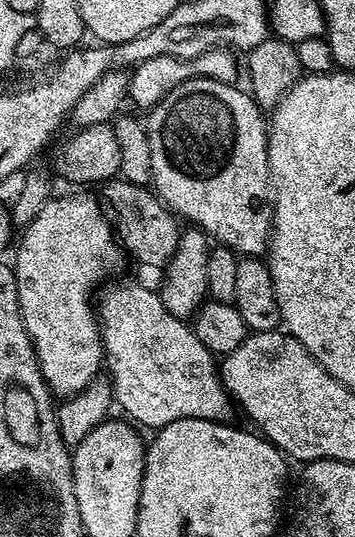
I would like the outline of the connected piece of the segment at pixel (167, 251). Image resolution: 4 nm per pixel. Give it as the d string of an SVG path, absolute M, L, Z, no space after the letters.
M113 180L106 183L103 190L103 200L120 245L141 263L162 269L178 248L181 228L176 215L146 186Z

